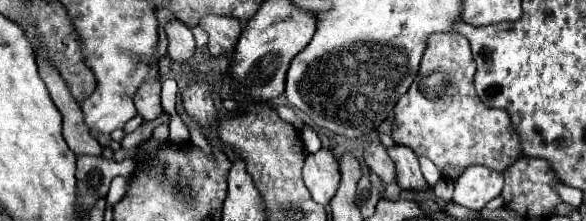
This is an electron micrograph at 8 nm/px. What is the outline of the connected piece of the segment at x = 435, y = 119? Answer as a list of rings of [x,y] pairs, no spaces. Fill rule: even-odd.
[[[453,31],[431,35],[421,59],[419,75],[415,77],[409,91],[395,105],[397,129],[393,131],[391,137],[399,145],[411,147],[417,155],[429,157],[441,171],[447,167],[463,171],[469,165],[485,165],[495,171],[507,169],[515,159],[521,157],[521,145],[515,139],[515,133],[511,131],[509,115],[499,109],[489,109],[481,103],[473,87],[473,77],[475,77],[475,61],[471,55],[469,41]]]

